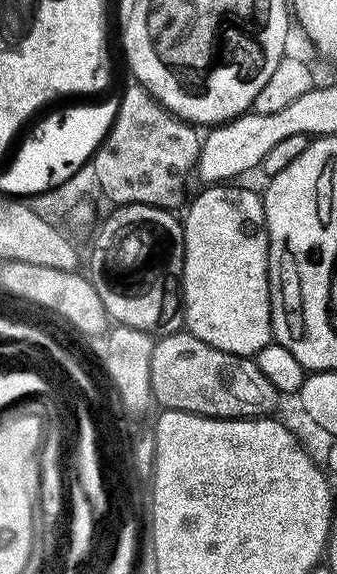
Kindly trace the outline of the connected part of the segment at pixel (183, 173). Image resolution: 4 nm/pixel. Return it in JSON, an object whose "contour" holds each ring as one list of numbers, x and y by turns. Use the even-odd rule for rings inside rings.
{"contour":[[130,83,130,88,116,101,117,113,109,133,101,140,101,145,93,154,91,169,101,192,110,200,110,205,146,204,156,208,180,209,181,195,185,183,194,175,197,159,201,153,202,133,188,120,181,120,168,112,147,89,140,84]]}

